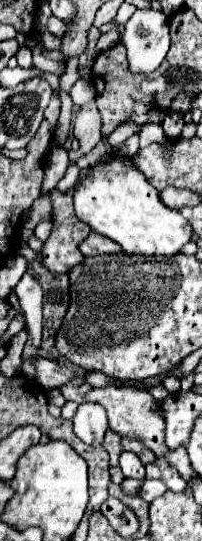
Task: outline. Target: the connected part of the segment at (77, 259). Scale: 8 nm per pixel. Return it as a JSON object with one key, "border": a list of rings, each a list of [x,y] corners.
{"border":[[[73,190],[67,194],[51,192],[51,220],[53,230],[39,252],[39,262],[55,274],[69,272],[73,266],[83,262],[79,242],[91,232],[89,226],[79,222],[73,214]]]}

